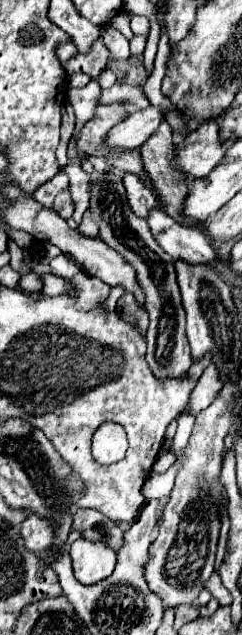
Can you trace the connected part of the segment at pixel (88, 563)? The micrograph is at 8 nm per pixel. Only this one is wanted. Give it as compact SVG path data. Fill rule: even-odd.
M78 539L70 545L72 569L74 577L84 583L92 585L108 575L112 575L116 565L116 553L110 551L108 543L94 543L88 539Z

